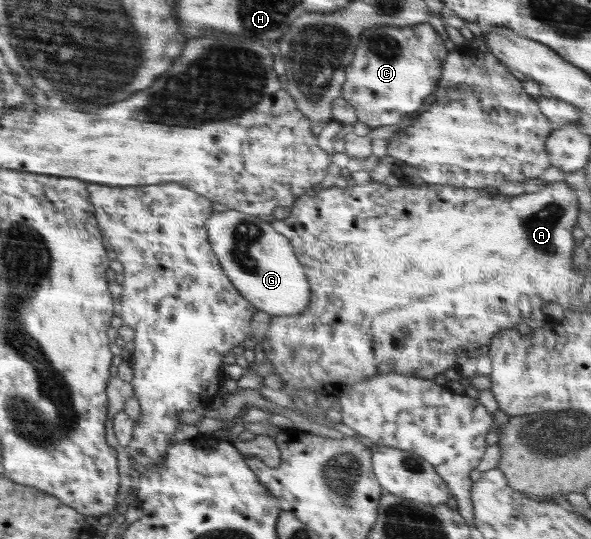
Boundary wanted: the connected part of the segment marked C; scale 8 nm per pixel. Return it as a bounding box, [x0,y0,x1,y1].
[340,23,449,130]

